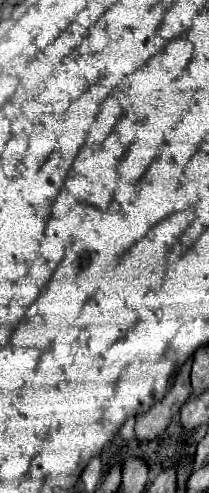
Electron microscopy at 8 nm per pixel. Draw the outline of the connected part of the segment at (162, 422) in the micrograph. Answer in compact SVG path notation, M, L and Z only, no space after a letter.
M192 358L184 362L180 368L174 386L168 390L168 394L158 400L148 412L142 412L136 416L136 438L138 440L152 440L158 434L162 434L168 426L168 422L180 412L182 404L188 400L192 394L192 384L190 384L190 368L192 368Z

